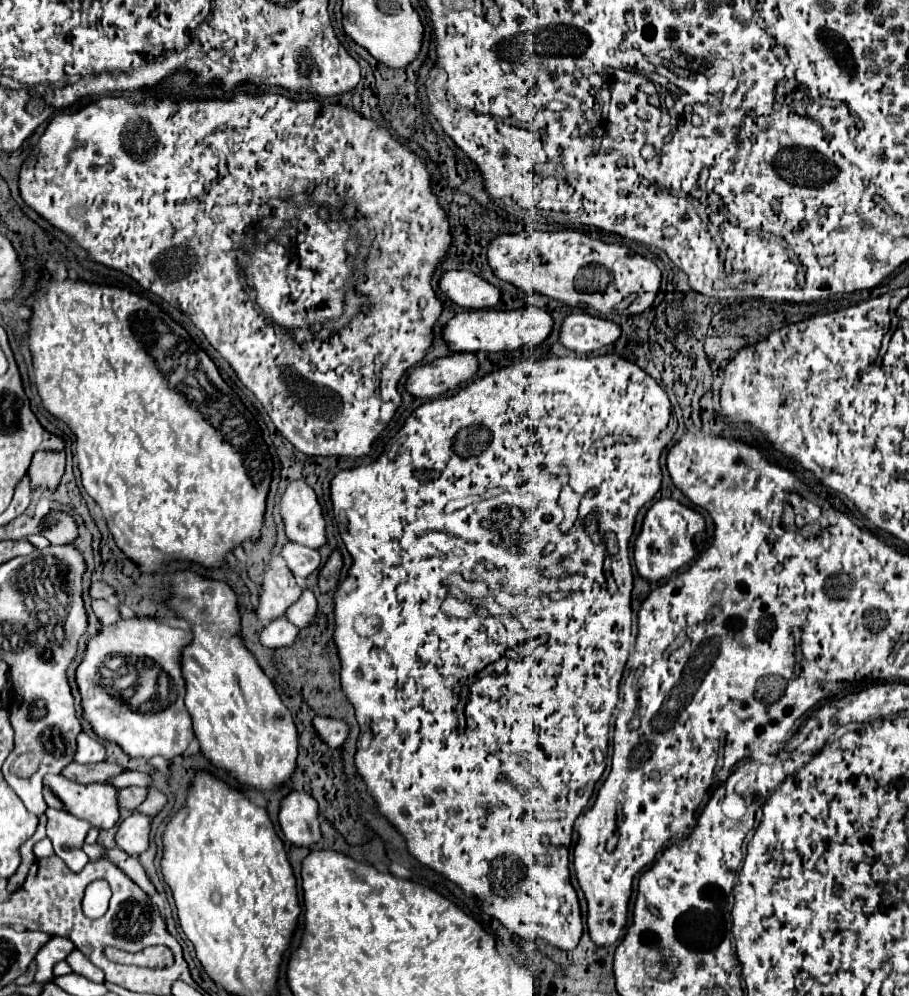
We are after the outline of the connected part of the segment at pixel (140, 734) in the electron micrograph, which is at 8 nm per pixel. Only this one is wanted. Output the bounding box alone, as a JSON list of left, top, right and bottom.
[76,618,194,760]

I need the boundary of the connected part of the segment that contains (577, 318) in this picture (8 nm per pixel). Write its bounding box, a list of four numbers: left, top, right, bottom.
[560,314,620,352]

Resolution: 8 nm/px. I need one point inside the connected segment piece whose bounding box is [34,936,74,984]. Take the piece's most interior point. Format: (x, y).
(57, 949)

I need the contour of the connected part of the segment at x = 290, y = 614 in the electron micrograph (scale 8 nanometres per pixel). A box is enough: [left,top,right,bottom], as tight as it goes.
[286,590,316,628]

